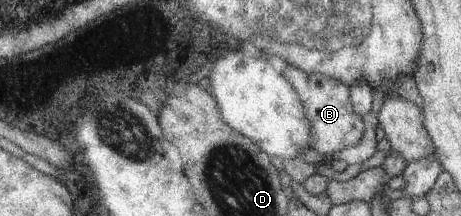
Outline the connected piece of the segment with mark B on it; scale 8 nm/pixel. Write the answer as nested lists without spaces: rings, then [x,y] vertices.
[[[287,65],[280,73],[291,83],[296,95],[299,95],[304,115],[308,118],[309,149],[327,154],[342,151],[359,142],[363,136],[363,122],[354,111],[347,85],[330,76],[303,72],[293,65]]]

